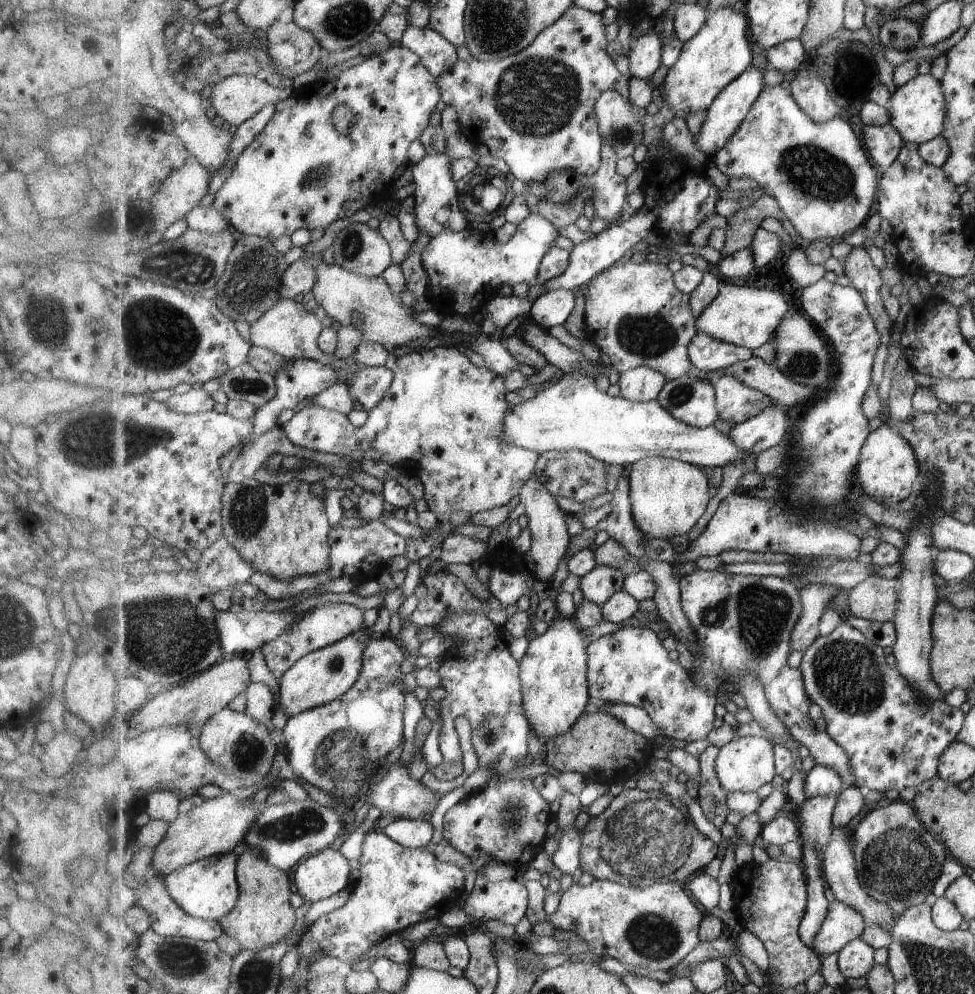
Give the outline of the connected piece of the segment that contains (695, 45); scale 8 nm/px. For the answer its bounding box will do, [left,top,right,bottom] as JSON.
[662,7,753,116]

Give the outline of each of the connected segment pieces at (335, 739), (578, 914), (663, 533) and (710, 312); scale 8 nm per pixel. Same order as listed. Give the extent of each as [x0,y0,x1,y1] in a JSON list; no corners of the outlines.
[[282,636,405,807],[526,879,705,971],[630,457,711,539],[697,281,793,351]]

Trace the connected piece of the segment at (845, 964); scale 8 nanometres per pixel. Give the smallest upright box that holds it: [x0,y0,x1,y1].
[838,937,875,978]

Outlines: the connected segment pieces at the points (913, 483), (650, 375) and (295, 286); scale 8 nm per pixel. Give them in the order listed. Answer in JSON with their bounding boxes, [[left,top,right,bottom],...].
[[857,423,920,506],[617,367,668,403],[281,256,317,299]]

